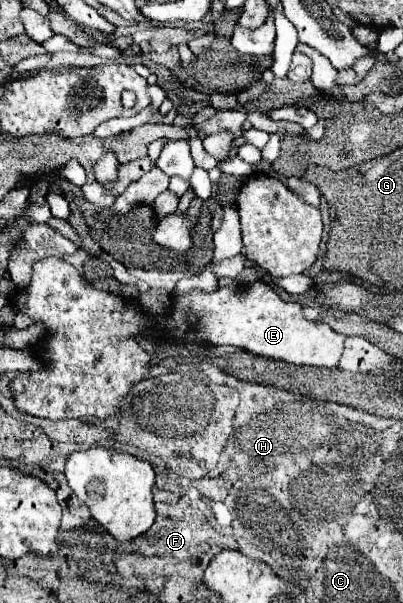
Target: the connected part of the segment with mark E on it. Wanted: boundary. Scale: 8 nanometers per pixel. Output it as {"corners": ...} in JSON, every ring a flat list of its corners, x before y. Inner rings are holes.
{"corners":[[261,281,249,287,221,287,213,293,195,291,187,297,181,297,173,311,161,319,161,325,177,339,211,345,235,345,265,359,327,369,337,367,345,341,345,337,329,329,329,325,305,319,301,305,283,301,269,285],[243,289,247,293,239,297,239,291]]}

